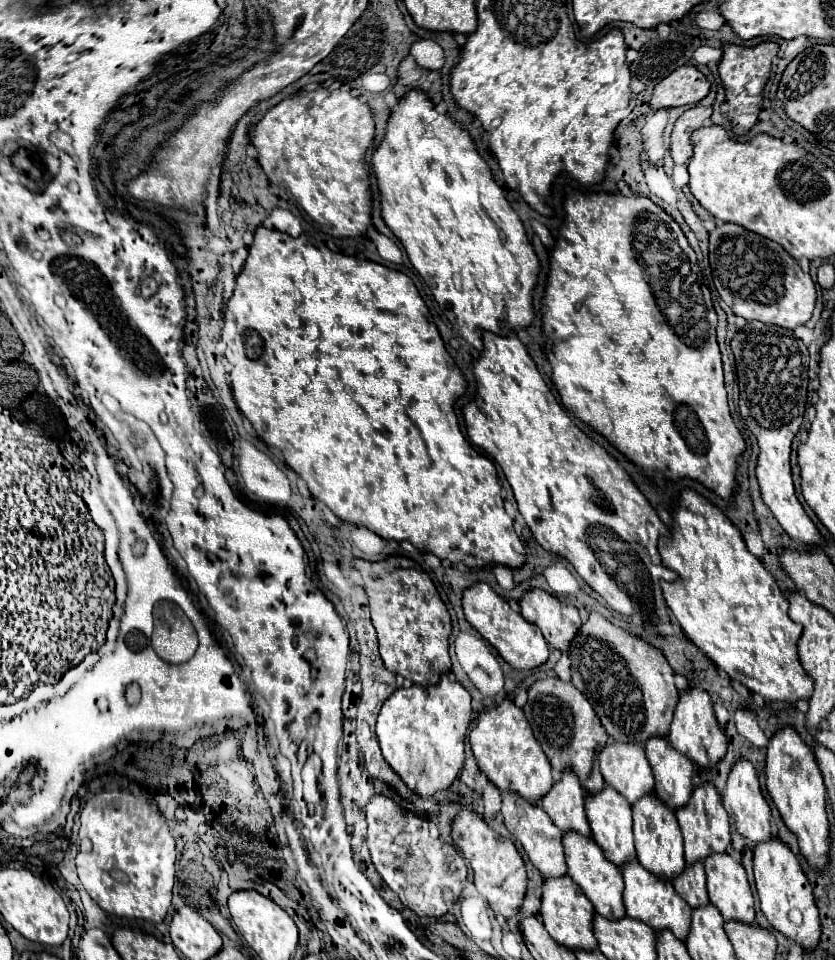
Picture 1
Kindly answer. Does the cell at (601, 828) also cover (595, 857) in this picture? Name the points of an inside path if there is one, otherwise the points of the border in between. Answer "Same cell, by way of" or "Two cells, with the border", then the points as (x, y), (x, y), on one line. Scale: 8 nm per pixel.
Two cells, with the border (591, 835), (595, 842), (605, 851), (607, 858), (613, 864), (620, 867)

